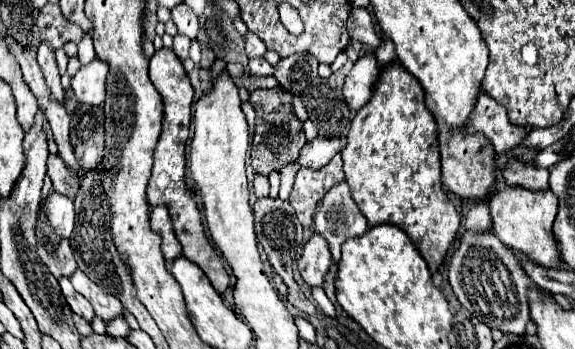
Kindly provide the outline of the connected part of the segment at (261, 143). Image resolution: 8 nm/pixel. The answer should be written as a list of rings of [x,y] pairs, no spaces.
[[[273,88],[273,90],[255,90],[249,96],[251,106],[257,114],[255,136],[251,144],[251,166],[255,174],[269,176],[273,170],[281,170],[285,164],[295,162],[299,158],[301,148],[305,146],[307,138],[303,134],[303,122],[293,112],[293,96],[287,90]]]

